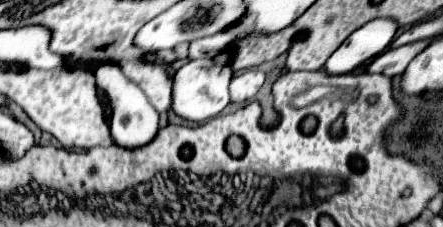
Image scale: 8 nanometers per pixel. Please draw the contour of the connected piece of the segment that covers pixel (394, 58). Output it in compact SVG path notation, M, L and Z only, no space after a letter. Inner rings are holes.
M421 40L421 42L413 42L409 46L385 50L379 56L375 56L369 66L365 66L365 72L371 72L371 74L379 72L379 74L387 74L387 76L403 74L407 64L413 60L413 56L417 56L425 46L427 46L427 40Z

